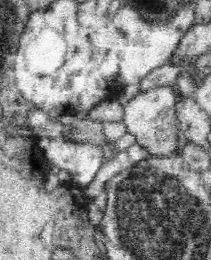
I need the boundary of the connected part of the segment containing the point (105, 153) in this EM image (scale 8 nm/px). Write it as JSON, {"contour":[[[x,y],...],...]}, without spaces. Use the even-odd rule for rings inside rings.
{"contour":[[[43,136],[36,138],[39,148],[48,162],[60,169],[68,170],[74,182],[81,188],[89,184],[97,172],[117,156],[117,144],[91,144],[74,142],[65,137]]]}

